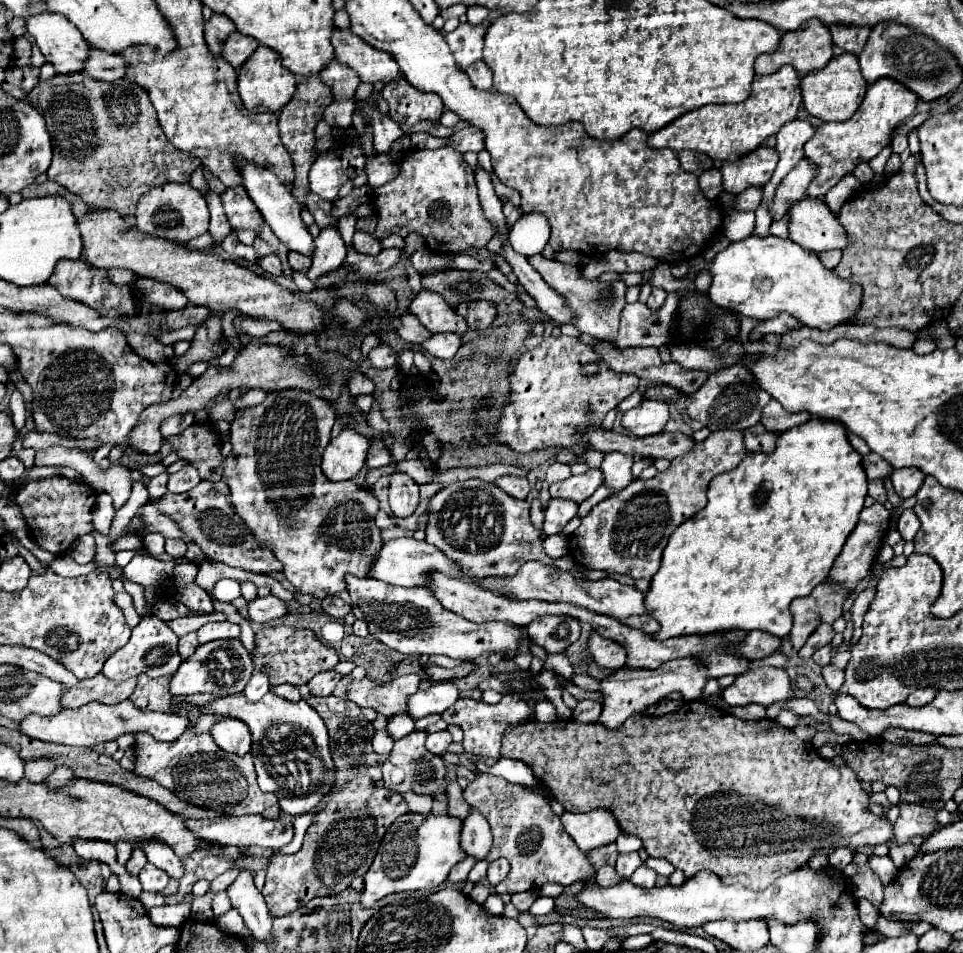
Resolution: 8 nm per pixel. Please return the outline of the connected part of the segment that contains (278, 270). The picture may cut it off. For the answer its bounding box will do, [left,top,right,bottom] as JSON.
[259,254,283,276]

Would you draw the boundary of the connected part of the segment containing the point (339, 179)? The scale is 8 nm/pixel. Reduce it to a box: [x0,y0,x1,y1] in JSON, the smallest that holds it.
[309,152,347,200]

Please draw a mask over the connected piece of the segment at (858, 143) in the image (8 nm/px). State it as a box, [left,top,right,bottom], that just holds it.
[805,78,919,196]

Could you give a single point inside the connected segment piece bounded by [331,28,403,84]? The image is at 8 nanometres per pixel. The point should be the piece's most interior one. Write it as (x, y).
(372, 65)

